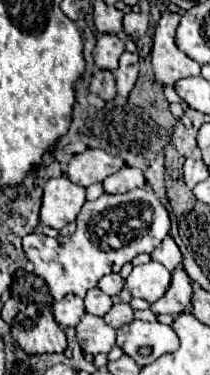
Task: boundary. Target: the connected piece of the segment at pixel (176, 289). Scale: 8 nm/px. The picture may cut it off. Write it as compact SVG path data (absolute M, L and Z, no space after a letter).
M175 269L169 291L159 301L151 303L151 311L181 315L187 311L189 305L191 305L191 279L183 269Z

